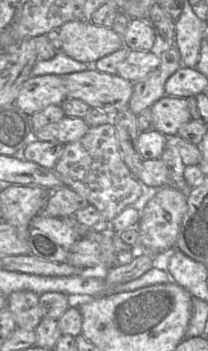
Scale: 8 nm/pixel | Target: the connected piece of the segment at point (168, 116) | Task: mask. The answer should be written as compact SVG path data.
M165 95L151 106L151 111L154 129L166 136L176 135L184 124L192 120L187 98Z

